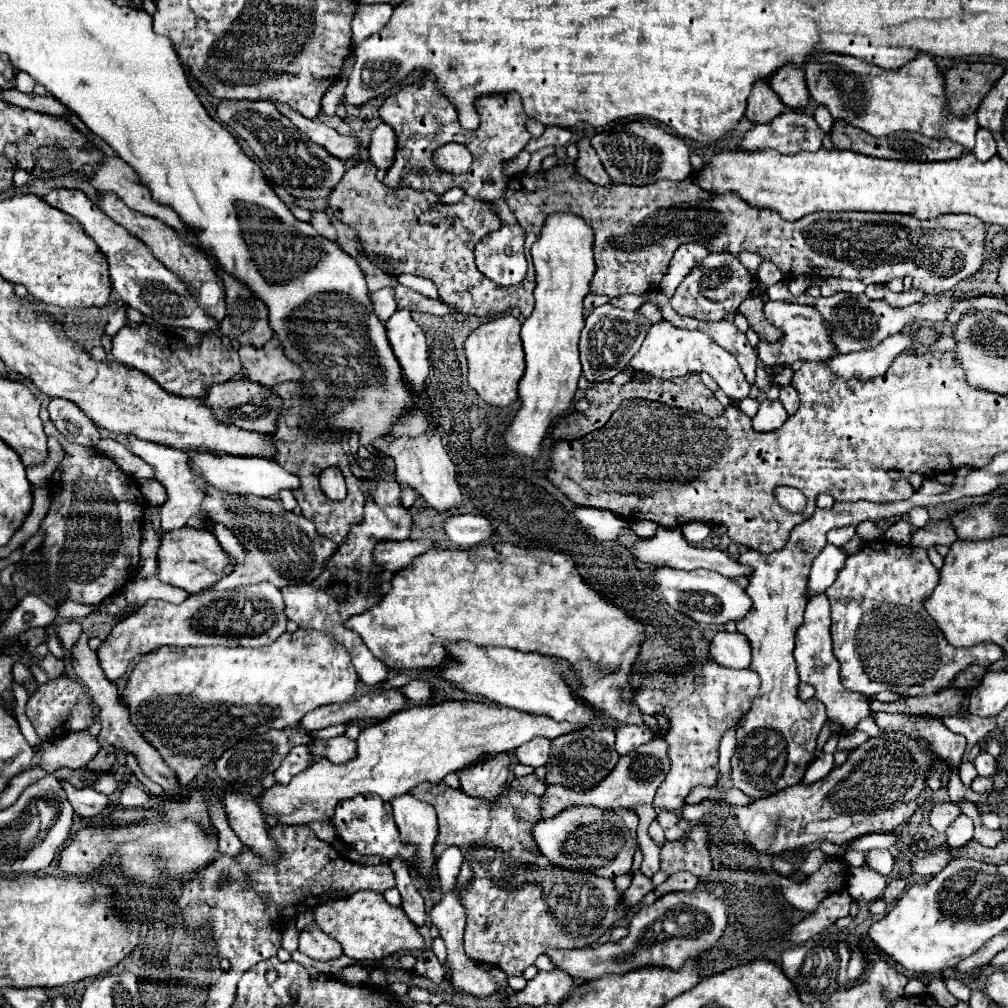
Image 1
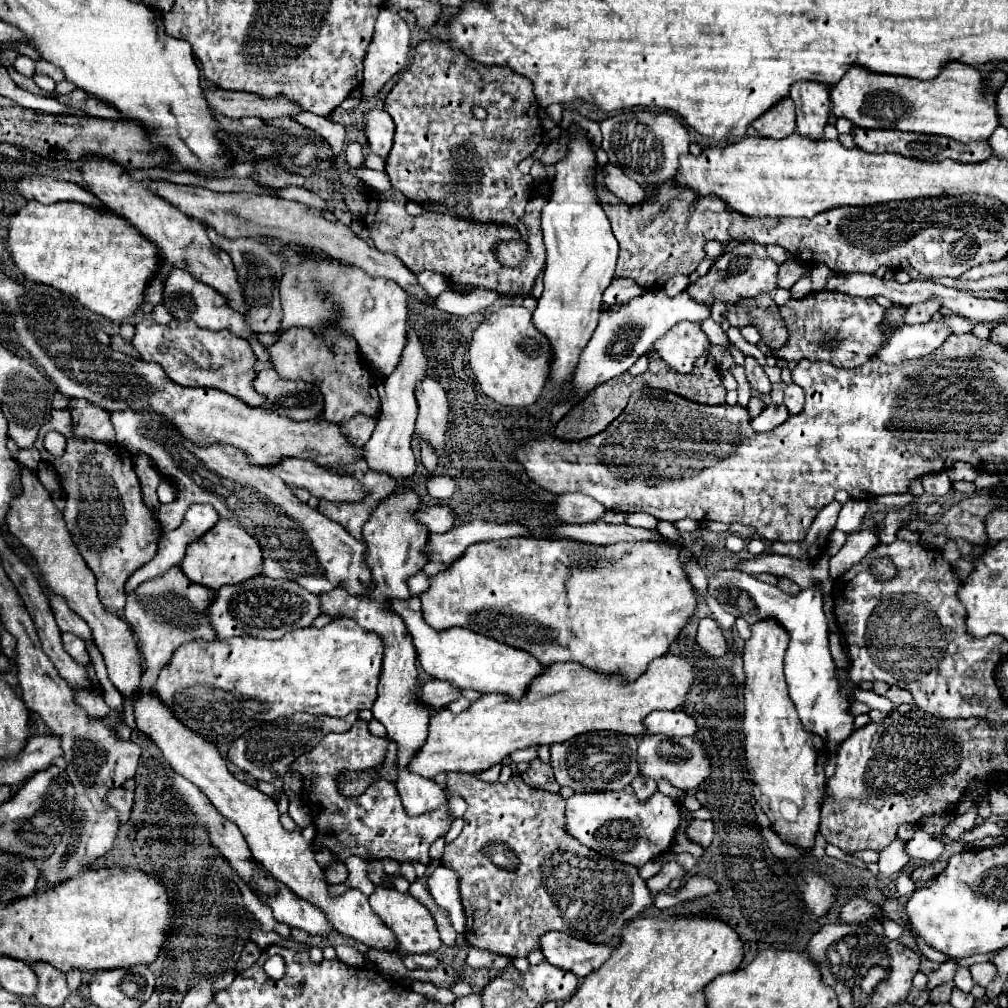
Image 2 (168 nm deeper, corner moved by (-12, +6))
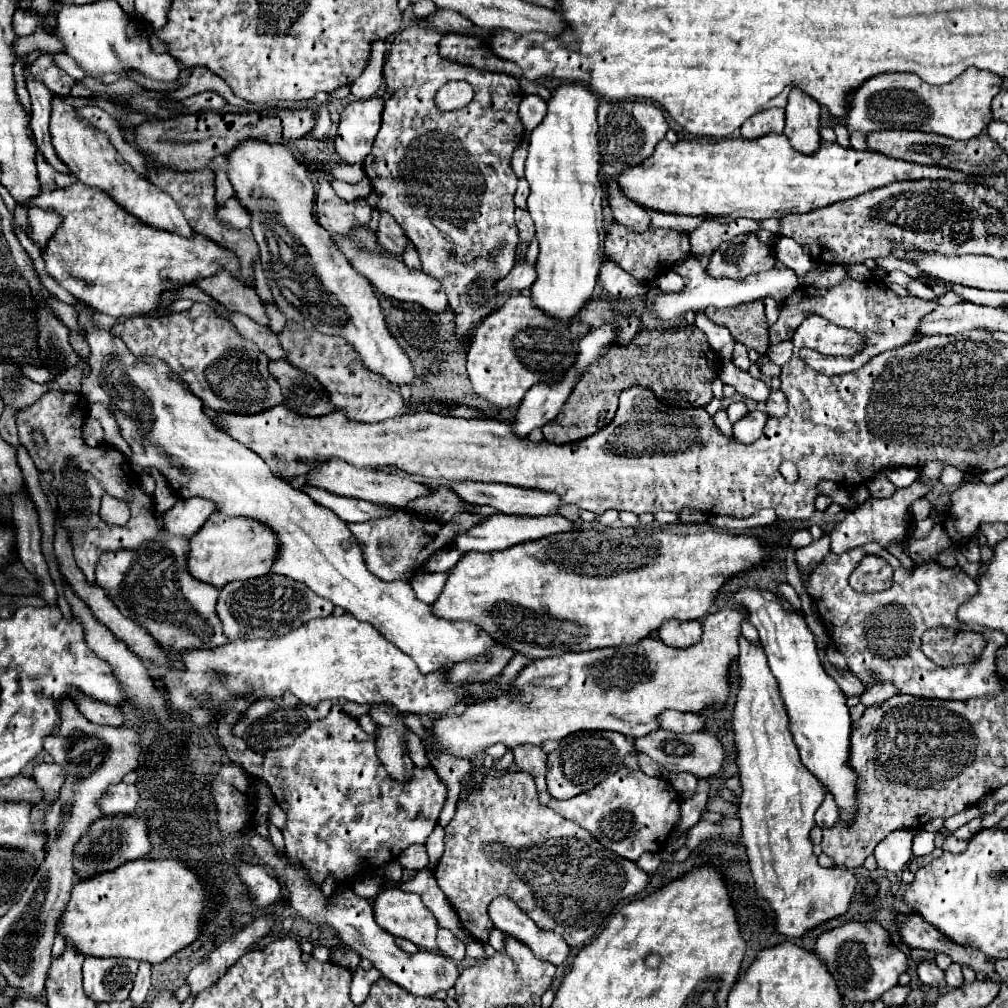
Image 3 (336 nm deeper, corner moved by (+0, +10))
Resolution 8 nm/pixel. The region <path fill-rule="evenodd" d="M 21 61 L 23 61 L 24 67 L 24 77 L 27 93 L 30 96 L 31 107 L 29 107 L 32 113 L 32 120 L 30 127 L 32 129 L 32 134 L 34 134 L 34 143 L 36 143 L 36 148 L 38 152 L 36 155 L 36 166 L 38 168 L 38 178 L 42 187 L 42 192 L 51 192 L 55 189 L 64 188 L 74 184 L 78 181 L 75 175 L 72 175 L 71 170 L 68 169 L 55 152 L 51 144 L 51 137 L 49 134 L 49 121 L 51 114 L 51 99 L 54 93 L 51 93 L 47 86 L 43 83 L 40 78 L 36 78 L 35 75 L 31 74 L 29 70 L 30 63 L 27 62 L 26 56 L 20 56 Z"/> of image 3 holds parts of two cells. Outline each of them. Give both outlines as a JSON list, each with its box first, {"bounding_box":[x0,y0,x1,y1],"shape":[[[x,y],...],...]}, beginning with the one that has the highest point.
[{"bounding_box":[20,56,72,175],"shape":[[[20,56],[23,61],[24,77],[27,93],[30,96],[31,107],[29,107],[32,113],[32,120],[30,127],[32,134],[34,134],[34,143],[38,152],[43,155],[43,158],[50,164],[52,169],[56,172],[72,175],[71,170],[68,169],[55,152],[51,144],[51,137],[49,134],[49,121],[51,114],[51,99],[54,93],[51,93],[47,86],[40,78],[36,78],[31,74],[29,70],[30,63],[27,62],[26,56]]]},{"bounding_box":[36,152,78,192],"shape":[[[37,152],[36,166],[38,168],[38,178],[42,187],[42,192],[51,192],[55,189],[64,188],[78,181],[75,175],[68,175],[56,172],[50,164],[47,164],[43,155]]]}]

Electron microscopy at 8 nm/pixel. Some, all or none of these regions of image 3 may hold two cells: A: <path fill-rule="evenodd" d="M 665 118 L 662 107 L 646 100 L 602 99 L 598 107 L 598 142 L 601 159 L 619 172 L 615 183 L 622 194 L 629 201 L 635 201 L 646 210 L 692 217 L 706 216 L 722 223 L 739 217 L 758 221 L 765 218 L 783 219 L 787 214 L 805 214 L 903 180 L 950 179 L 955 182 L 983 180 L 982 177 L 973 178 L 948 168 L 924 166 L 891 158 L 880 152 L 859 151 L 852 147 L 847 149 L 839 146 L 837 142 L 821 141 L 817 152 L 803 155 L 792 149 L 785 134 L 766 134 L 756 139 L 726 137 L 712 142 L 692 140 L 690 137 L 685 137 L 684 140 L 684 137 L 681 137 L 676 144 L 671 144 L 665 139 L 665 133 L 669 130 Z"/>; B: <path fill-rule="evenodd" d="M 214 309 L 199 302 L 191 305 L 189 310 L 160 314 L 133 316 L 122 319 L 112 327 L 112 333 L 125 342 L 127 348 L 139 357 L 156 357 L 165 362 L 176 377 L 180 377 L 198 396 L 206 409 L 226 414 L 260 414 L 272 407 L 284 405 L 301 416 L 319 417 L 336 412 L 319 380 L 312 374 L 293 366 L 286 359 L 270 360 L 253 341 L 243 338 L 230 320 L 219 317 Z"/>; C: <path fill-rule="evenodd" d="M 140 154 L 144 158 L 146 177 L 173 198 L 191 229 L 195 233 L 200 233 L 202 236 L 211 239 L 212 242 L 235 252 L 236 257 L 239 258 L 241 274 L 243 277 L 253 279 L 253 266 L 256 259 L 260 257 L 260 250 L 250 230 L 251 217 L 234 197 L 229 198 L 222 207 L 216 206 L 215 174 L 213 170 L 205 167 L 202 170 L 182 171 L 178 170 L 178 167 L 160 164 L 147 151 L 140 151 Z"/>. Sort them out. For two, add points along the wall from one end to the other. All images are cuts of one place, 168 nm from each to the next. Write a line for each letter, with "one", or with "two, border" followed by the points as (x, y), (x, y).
A: two, border (664, 139), (654, 147), (653, 152), (643, 161), (626, 170), (623, 169), (619, 173)
B: two, border (271, 360), (267, 364), (267, 368), (274, 375), (280, 386), (284, 404)
C: two, border (217, 207), (215, 214), (228, 225), (232, 225), (235, 228), (249, 228)

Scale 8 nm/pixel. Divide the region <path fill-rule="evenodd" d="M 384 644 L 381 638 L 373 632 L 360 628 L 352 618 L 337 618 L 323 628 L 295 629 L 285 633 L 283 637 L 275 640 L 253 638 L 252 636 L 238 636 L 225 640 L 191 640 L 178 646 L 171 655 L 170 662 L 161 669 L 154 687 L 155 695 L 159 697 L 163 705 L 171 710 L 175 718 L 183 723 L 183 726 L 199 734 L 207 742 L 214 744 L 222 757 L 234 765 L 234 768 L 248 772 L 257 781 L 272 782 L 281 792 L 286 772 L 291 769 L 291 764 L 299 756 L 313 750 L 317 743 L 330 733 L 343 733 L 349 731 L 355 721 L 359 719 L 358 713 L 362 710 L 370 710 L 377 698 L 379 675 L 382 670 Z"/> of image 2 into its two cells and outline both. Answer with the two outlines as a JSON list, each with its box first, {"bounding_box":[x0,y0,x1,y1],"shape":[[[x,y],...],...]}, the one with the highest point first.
[{"bounding_box":[153,618,383,758],"shape":[[[337,618],[323,628],[295,629],[275,640],[252,636],[191,640],[176,648],[170,662],[161,669],[153,690],[183,726],[214,744],[227,758],[232,742],[260,723],[291,718],[299,712],[343,718],[370,710],[377,698],[383,652],[381,638],[360,628],[352,618]]]},{"bounding_box":[227,712,359,792],"shape":[[[305,712],[293,714],[291,718],[279,718],[274,721],[260,723],[258,726],[251,727],[241,738],[236,738],[227,753],[227,761],[234,765],[234,768],[248,772],[253,779],[257,781],[272,782],[277,786],[277,790],[281,792],[281,784],[283,784],[286,772],[291,769],[291,764],[295,762],[299,756],[313,750],[317,743],[330,733],[343,733],[349,731],[355,721],[359,719],[358,713],[347,714],[343,718],[328,717],[327,715],[311,715]]]}]

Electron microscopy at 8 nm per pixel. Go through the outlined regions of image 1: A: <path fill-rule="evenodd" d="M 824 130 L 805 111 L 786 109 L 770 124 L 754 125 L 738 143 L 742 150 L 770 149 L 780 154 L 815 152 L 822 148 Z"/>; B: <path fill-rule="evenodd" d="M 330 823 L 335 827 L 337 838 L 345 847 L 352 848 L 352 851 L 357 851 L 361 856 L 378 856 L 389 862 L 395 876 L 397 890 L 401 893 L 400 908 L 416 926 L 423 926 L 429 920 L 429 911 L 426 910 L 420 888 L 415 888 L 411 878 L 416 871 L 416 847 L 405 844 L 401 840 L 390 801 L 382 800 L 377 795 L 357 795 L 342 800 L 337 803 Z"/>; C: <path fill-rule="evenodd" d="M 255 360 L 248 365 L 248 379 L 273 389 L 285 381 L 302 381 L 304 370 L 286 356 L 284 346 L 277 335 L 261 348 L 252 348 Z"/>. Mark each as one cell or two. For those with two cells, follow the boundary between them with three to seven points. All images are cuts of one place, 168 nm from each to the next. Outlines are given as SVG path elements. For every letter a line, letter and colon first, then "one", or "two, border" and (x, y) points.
A: one
B: two, border (389, 862), (393, 858), (399, 858), (413, 873)
C: one

